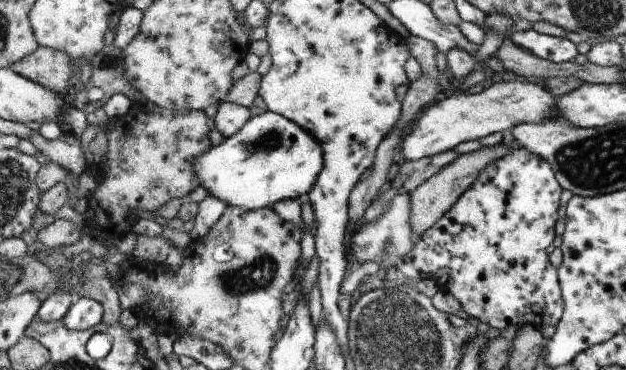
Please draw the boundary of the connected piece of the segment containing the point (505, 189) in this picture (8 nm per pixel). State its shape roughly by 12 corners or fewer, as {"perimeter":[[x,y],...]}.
{"perimeter":[[511,149],[396,268],[492,329],[555,326],[562,188]]}

